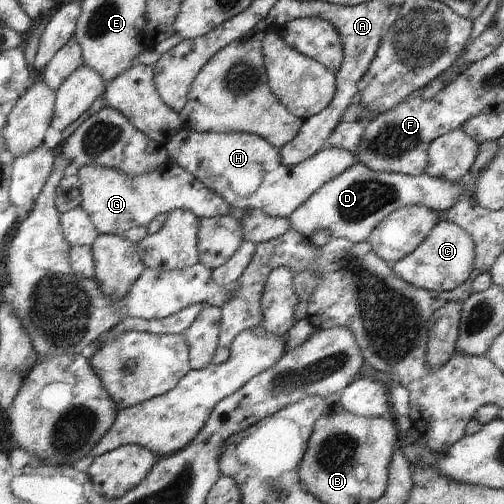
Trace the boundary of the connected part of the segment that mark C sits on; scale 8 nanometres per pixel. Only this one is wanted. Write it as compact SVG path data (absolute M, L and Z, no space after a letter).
M442 219L416 250L396 264L390 264L396 278L402 278L412 286L433 292L451 291L467 280L472 272L475 258L475 244L466 230L454 222Z

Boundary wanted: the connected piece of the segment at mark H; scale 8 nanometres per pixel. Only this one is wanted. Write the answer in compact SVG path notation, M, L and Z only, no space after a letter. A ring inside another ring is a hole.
M181 128L165 144L168 163L177 164L197 178L212 192L219 194L238 213L262 212L271 217L288 218L301 204L304 204L318 190L333 178L340 176L345 170L352 168L354 156L340 148L324 148L314 156L296 164L284 166L280 158L280 149L266 142L261 136L230 132L230 133L203 133L189 132Z

